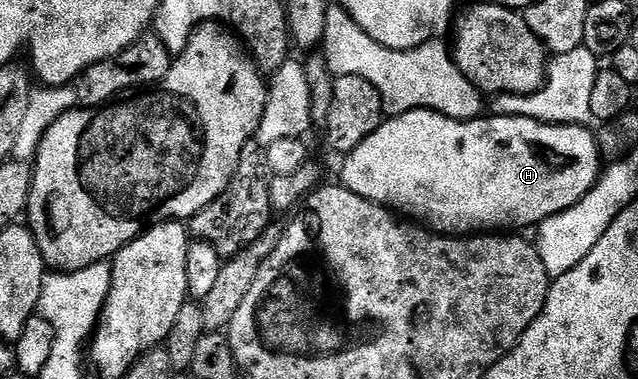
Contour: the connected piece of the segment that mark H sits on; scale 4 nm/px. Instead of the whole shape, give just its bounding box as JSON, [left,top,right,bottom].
[342,111,601,237]

